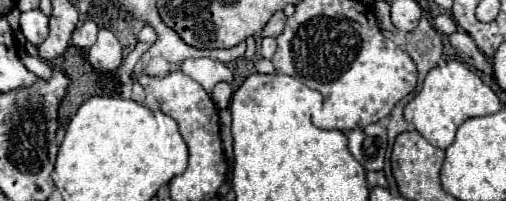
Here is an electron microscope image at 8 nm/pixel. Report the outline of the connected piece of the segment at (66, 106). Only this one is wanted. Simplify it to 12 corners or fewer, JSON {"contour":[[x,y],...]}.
{"contour":[[76,47],[66,49],[62,71],[68,83],[58,109],[60,125],[84,99],[116,97],[120,81],[94,71]]}

